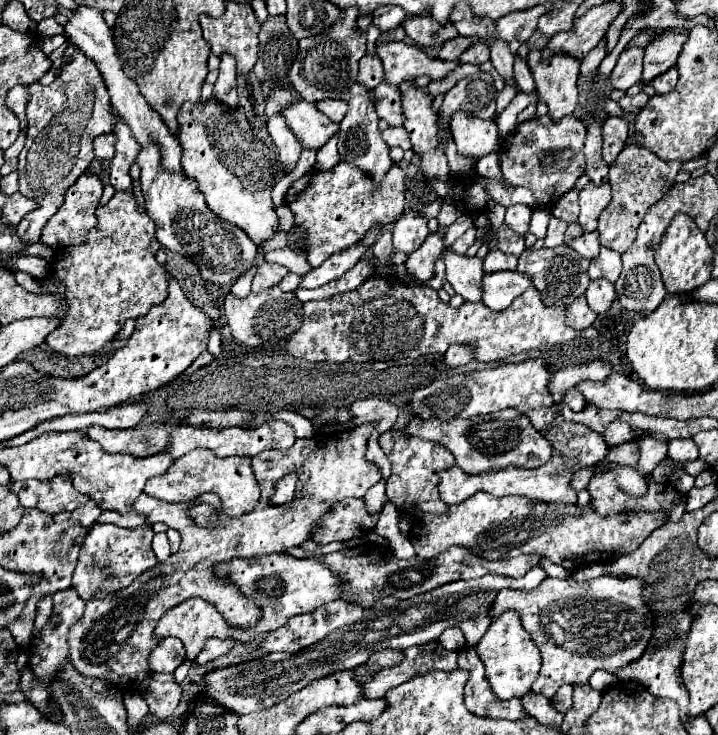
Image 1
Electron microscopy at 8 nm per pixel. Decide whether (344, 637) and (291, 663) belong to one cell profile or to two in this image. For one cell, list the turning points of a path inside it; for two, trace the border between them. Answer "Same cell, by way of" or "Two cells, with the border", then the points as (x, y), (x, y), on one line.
Same cell, by way of (309, 655)

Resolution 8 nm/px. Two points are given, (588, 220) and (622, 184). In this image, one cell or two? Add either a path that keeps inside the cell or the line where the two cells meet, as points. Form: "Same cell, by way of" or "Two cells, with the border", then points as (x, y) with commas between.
Two cells, with the border (597, 229), (599, 216), (601, 215), (601, 212), (607, 207), (607, 204), (609, 204), (612, 198), (612, 188), (609, 183)

